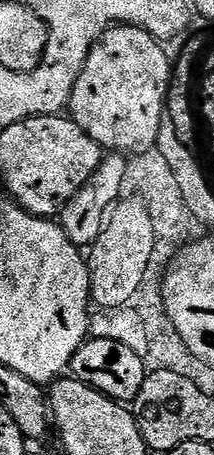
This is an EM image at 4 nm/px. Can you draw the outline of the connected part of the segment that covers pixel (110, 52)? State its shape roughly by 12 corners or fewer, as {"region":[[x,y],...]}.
{"region":[[113,25],[67,112],[125,155],[153,148],[173,62],[152,33]]}

